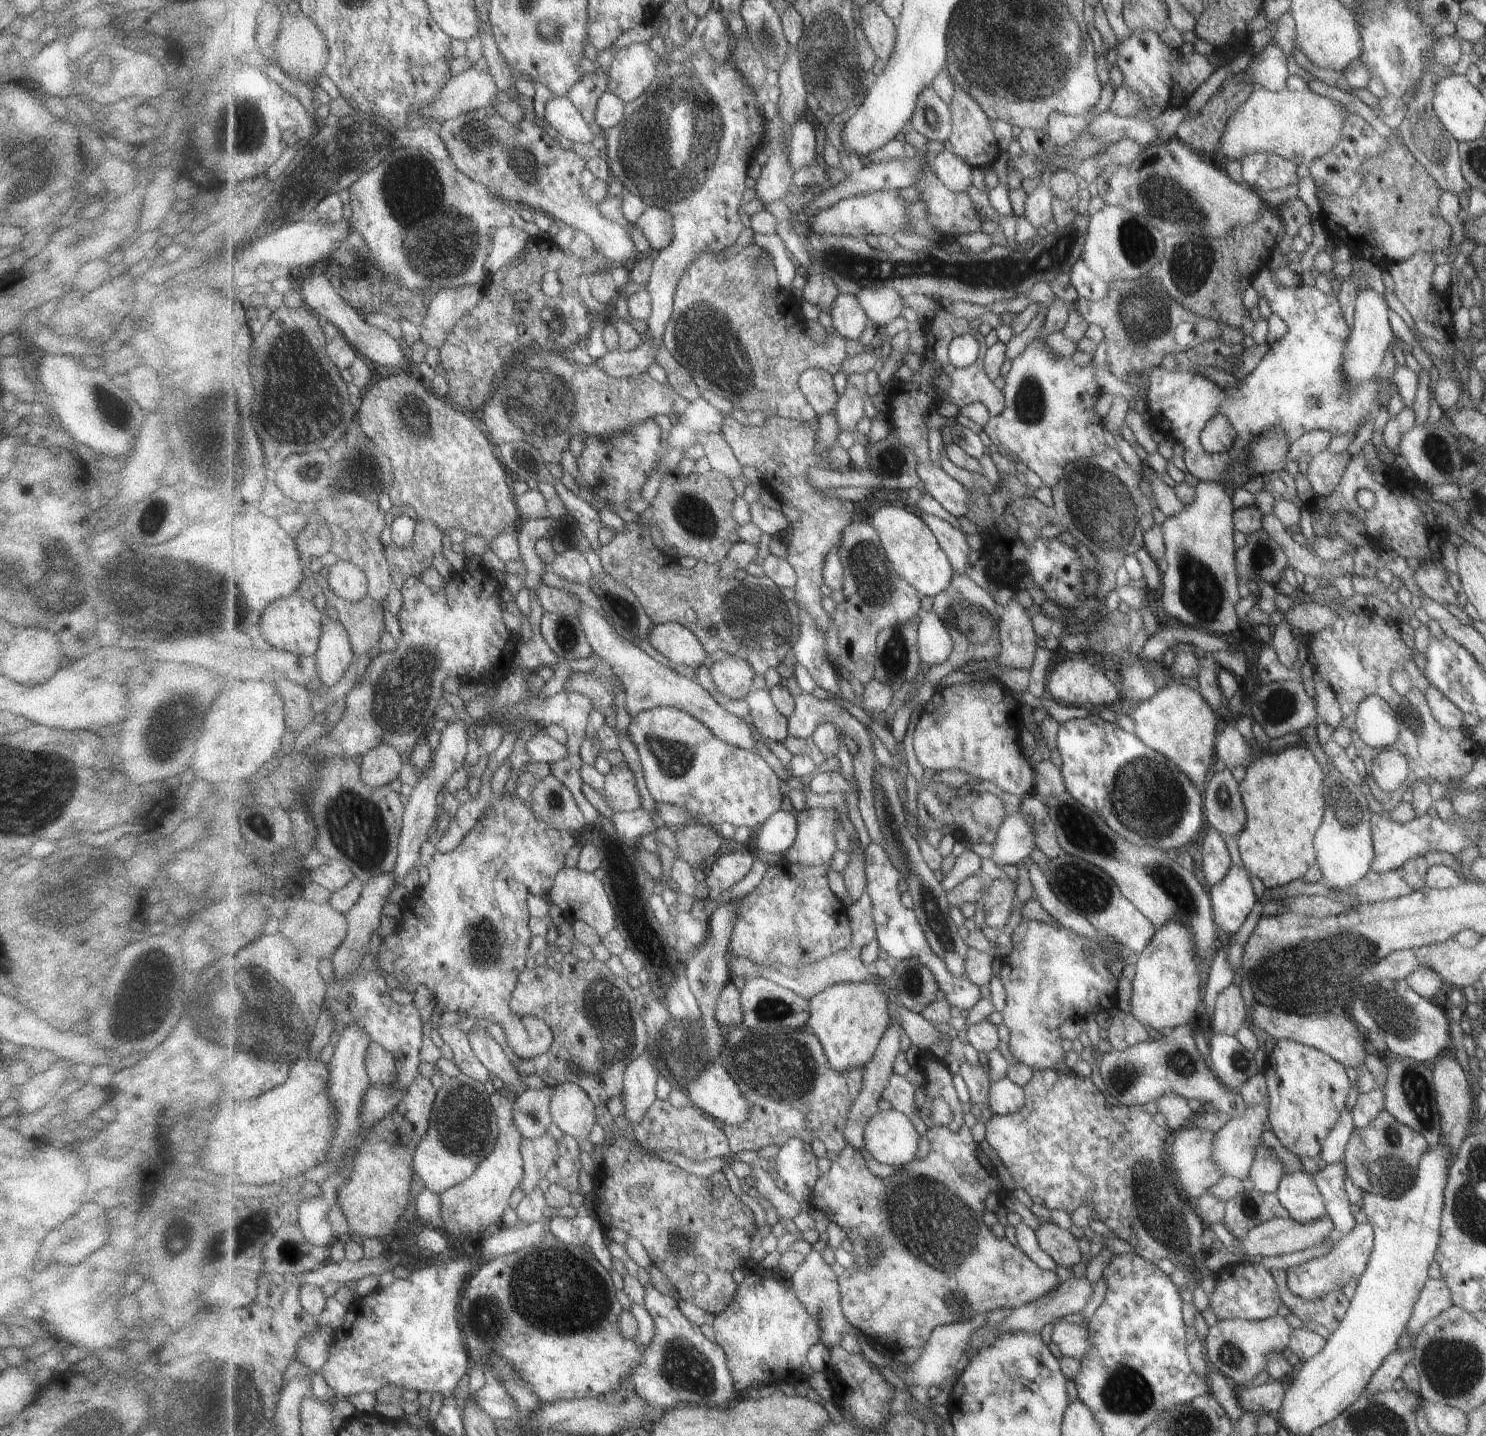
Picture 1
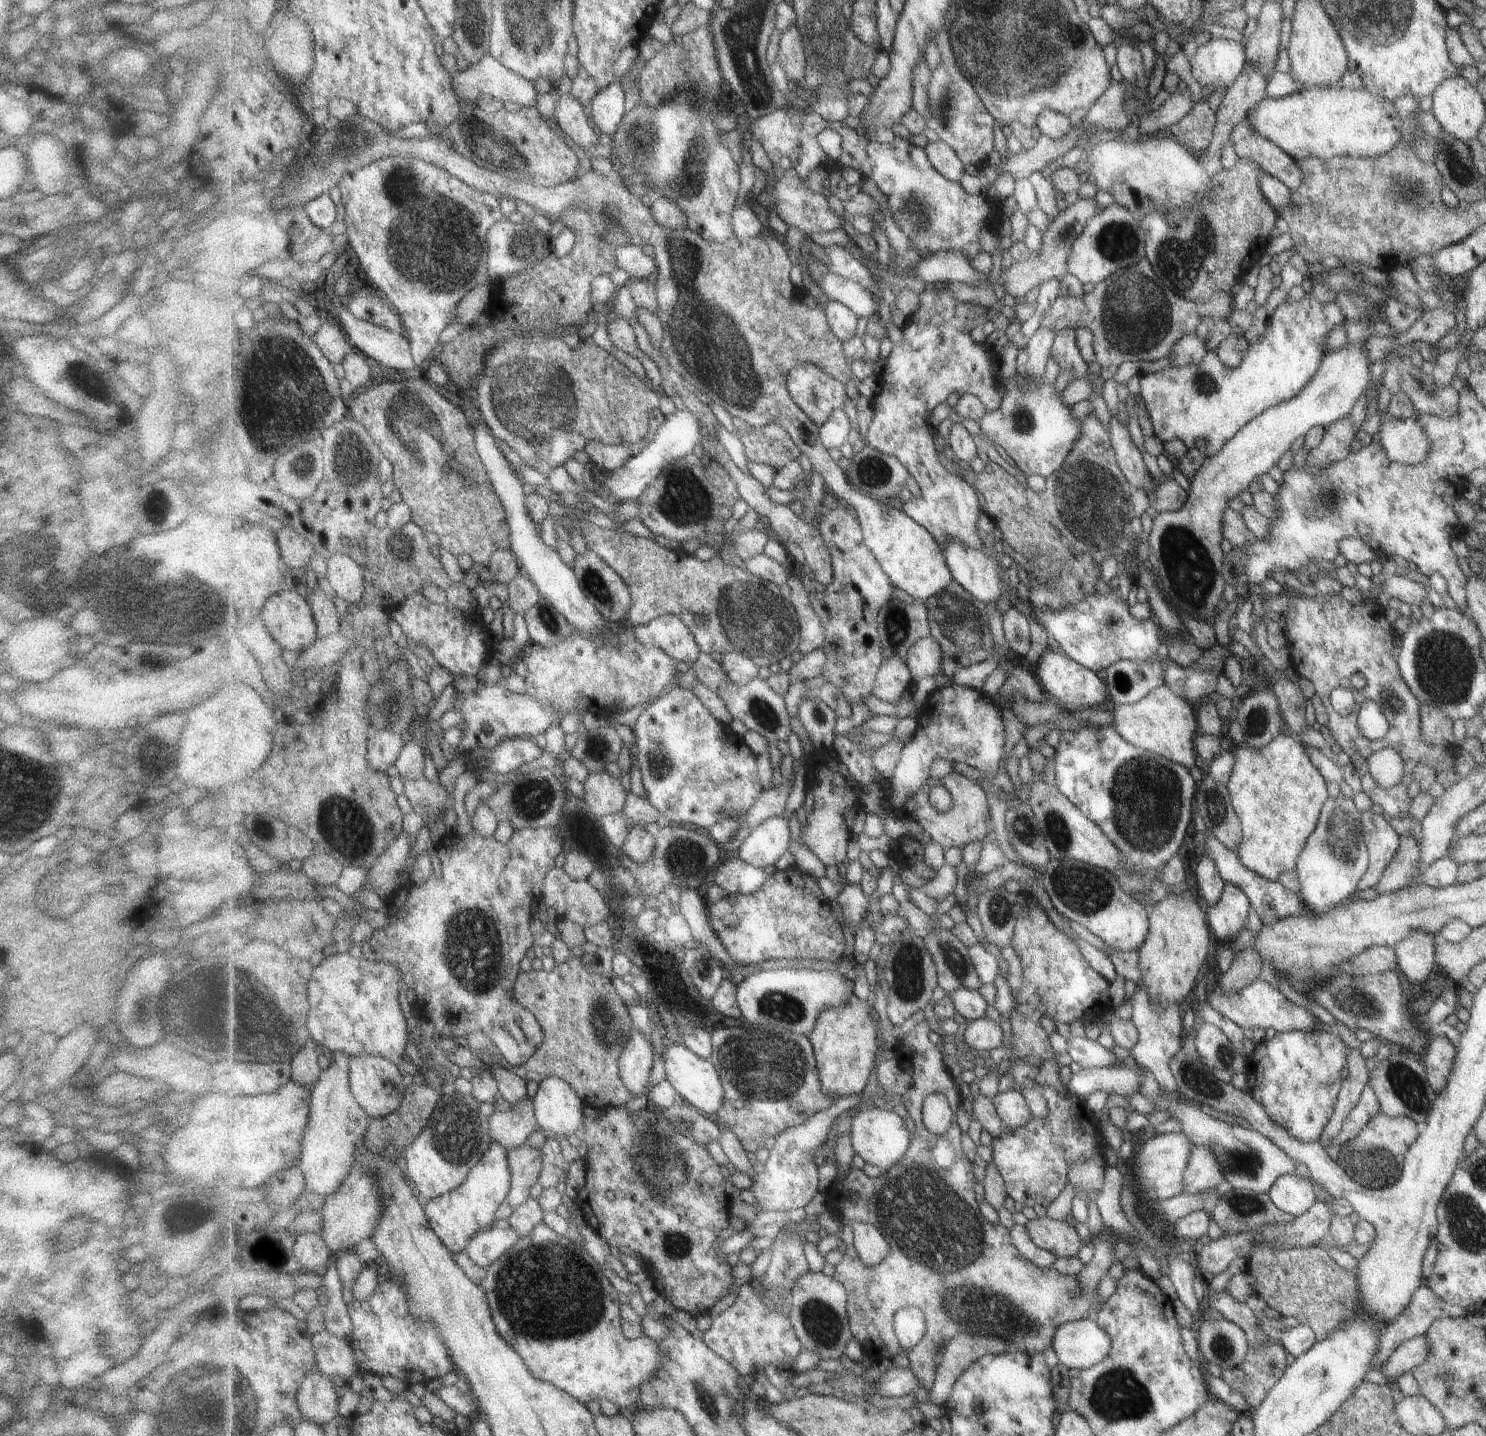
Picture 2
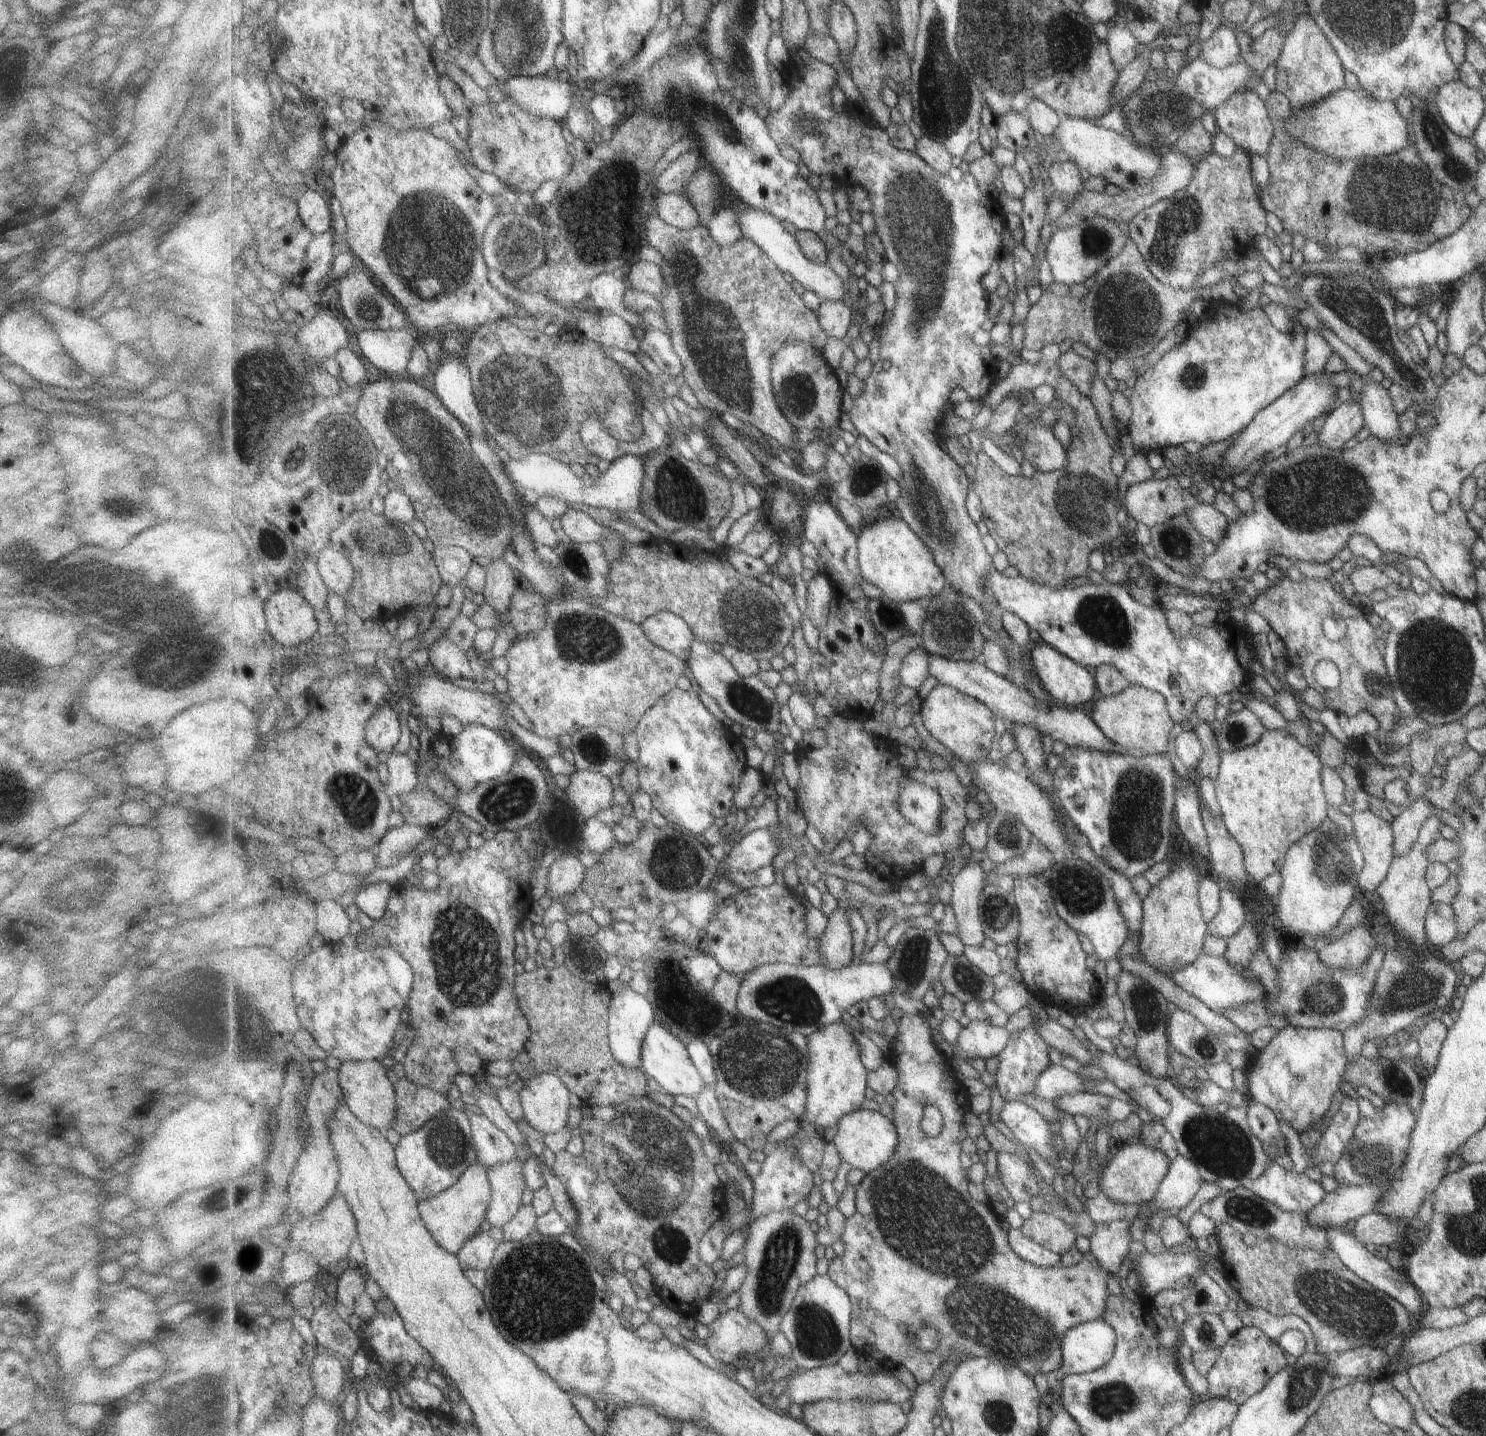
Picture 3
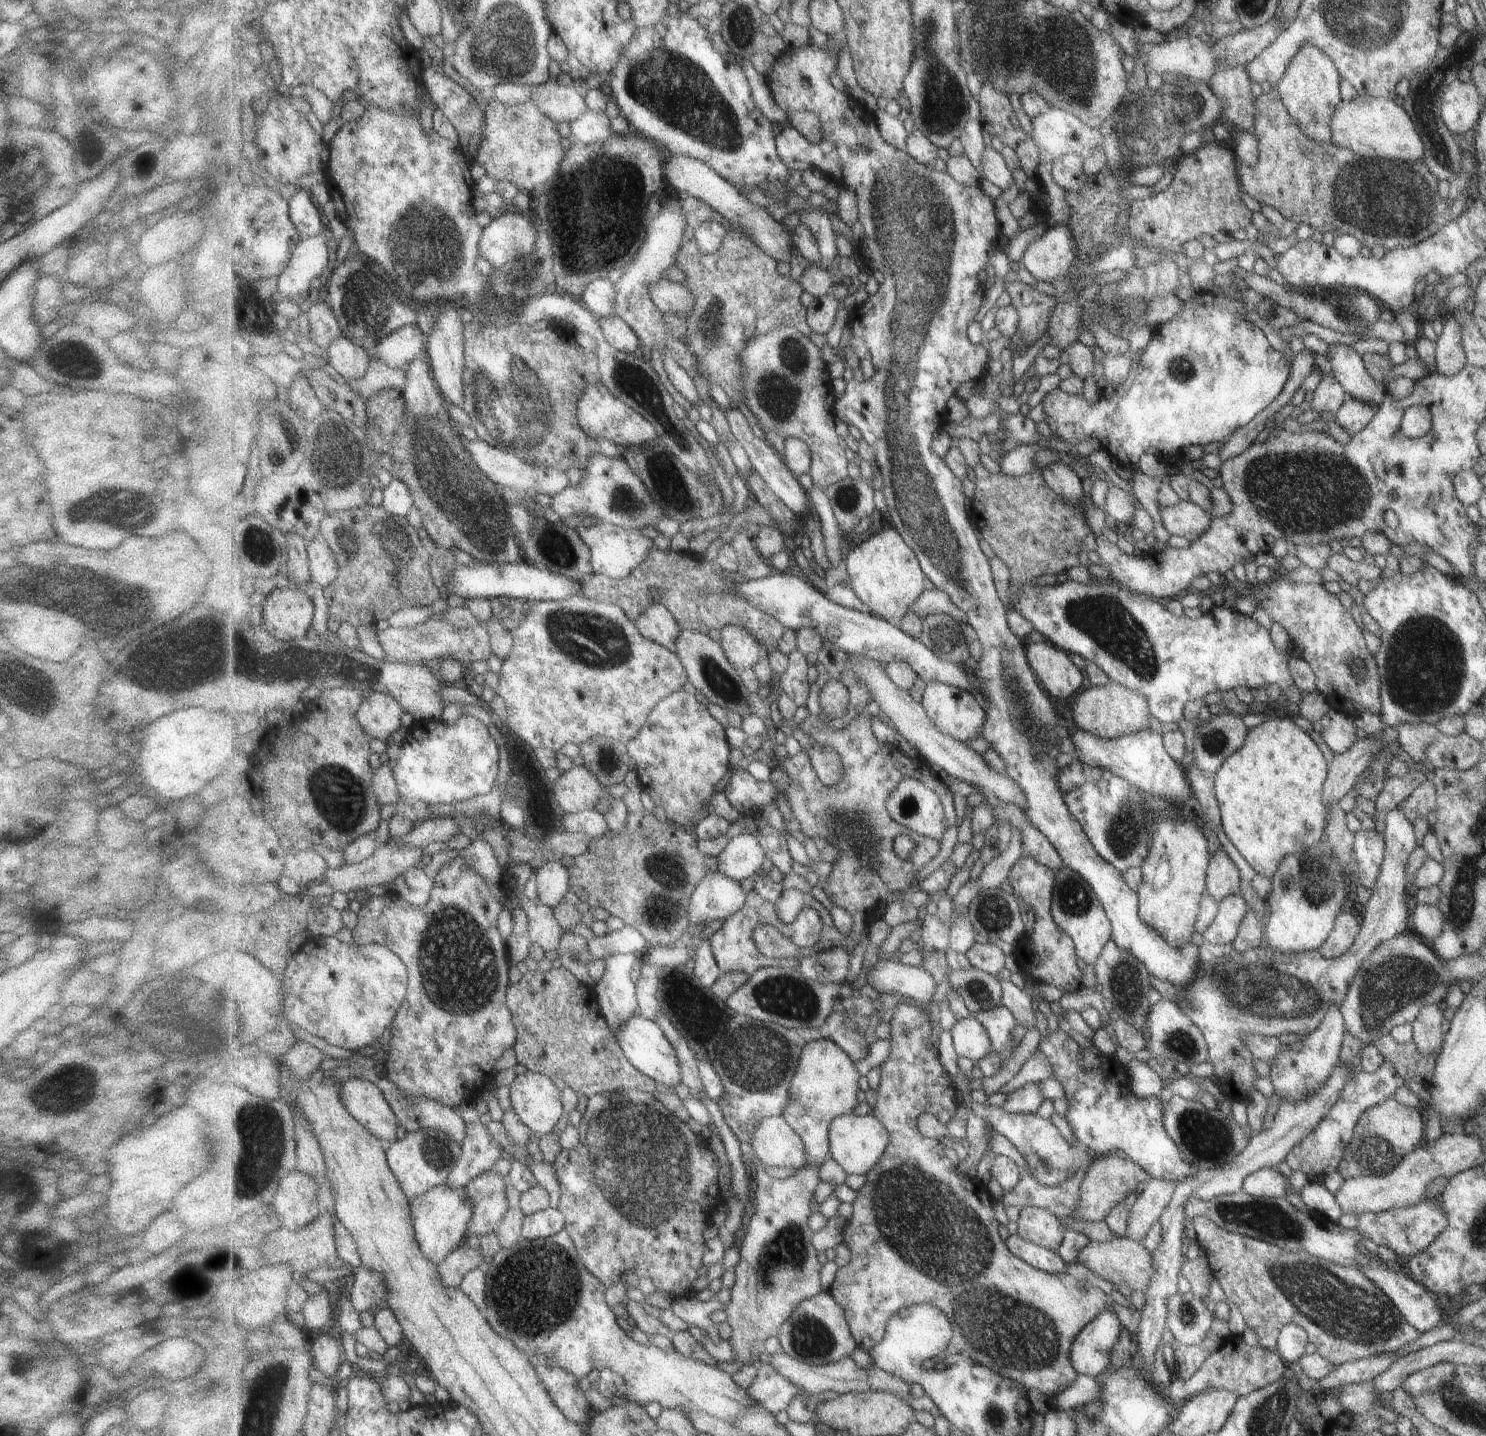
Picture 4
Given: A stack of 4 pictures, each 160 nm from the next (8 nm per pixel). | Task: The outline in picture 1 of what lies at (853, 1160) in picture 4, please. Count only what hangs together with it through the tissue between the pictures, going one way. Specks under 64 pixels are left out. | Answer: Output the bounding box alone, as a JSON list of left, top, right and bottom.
[865,1109,919,1167]

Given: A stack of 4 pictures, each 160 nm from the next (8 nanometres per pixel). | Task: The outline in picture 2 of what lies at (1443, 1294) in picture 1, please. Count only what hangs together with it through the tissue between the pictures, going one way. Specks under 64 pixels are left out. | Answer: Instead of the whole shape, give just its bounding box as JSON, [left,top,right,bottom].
[1372,1283,1470,1370]

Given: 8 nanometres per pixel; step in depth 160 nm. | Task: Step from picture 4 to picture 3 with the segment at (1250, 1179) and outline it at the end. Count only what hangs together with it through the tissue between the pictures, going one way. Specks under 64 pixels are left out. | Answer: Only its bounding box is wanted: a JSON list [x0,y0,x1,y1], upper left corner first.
[1247,1162,1325,1213]

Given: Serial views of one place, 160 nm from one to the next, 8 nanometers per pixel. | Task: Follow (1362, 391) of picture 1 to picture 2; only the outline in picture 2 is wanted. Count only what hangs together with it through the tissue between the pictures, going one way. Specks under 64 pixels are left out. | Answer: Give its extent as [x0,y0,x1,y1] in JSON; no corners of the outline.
[1137,293,1343,481]

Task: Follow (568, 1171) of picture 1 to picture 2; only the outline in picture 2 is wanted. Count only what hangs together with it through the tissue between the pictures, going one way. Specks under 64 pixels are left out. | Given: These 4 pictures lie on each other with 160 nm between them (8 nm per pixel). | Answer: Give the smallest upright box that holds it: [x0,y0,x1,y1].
[538,1136,568,1189]

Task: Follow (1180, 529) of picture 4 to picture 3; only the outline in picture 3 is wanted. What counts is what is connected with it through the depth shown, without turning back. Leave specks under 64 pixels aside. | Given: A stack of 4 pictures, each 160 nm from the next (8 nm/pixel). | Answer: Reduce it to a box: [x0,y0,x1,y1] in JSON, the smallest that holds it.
[1183,504,1229,543]

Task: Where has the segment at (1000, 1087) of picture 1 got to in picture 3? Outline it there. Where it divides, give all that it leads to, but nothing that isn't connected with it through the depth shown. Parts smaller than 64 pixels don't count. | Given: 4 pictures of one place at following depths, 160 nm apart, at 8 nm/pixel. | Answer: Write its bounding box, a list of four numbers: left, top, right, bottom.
[999,1100,1059,1163]

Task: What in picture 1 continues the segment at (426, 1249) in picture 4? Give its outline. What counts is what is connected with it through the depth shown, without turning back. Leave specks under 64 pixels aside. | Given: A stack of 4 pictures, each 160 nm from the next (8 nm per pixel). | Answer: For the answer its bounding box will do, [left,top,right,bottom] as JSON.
[440,1084,526,1243]

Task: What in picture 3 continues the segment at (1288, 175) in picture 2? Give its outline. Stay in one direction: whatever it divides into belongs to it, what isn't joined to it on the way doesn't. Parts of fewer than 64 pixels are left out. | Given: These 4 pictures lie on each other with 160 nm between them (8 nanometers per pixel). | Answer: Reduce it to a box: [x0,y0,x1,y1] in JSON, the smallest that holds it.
[1212,88,1273,154]

